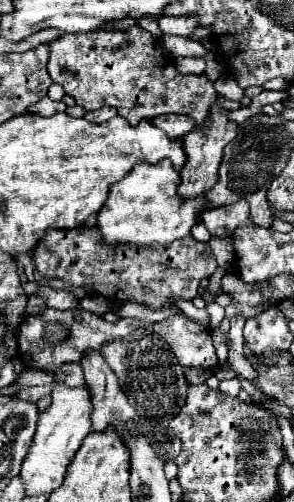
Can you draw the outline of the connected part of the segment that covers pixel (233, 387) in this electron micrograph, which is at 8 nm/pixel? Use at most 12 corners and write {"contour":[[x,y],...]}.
{"contour":[[224,379],[218,387],[224,395],[236,397],[240,383],[236,379]]}

